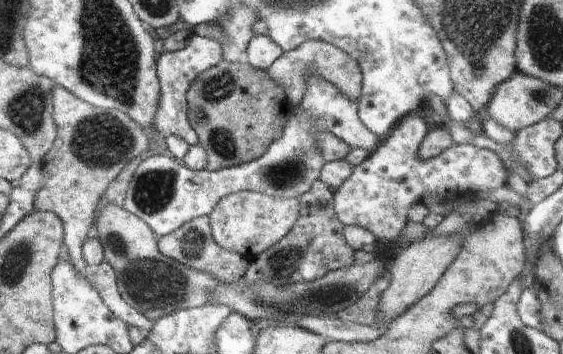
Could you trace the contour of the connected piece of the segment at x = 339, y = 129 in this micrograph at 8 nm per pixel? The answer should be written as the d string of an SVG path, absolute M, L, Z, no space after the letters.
M307 72L306 75L308 76L306 79L308 87L301 96L298 111L291 112L285 123L285 128L283 128L282 135L275 139L259 158L216 171L209 171L209 169L194 171L187 168L183 162L167 154L167 152L154 150L144 156L130 178L123 208L144 220L158 238L177 230L182 224L193 220L195 217L210 215L213 207L222 204L223 198L239 191L253 191L274 197L301 198L312 187L312 184L320 178L322 166L326 163L315 136L318 131L333 134L333 136L347 143L351 149L360 148L365 149L367 154L371 153L380 143L380 139L361 122L358 115L358 102L349 100L334 84L323 80L322 77L309 75Z

